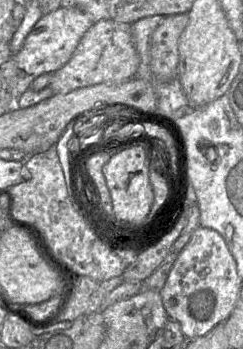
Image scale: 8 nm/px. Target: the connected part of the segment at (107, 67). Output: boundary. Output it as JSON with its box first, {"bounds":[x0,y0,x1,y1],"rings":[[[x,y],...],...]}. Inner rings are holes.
{"bounds":[49,19,140,94],"rings":[[[103,19],[84,33],[69,61],[52,73],[49,87],[55,94],[105,82],[123,82],[136,75],[140,57],[131,34],[131,23]]]}

